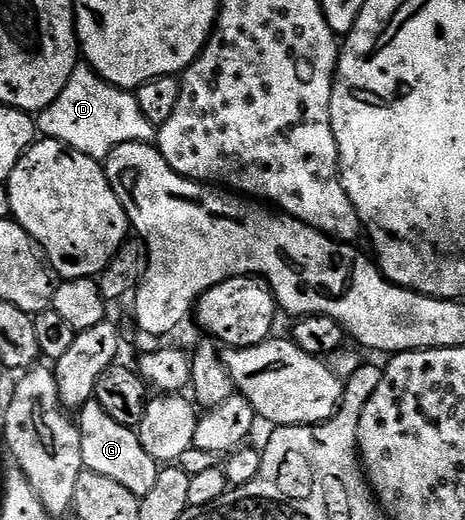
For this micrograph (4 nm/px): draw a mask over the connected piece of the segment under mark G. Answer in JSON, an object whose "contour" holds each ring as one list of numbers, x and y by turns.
{"contour":[[93,398,78,409,77,423,81,434,81,458,86,471,105,474,105,478,113,478,113,482,125,486,125,490,140,498,153,490,161,464,147,453,145,446,141,446,136,429,113,422,113,418,109,418]]}

